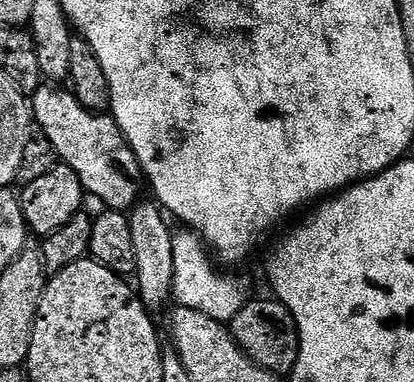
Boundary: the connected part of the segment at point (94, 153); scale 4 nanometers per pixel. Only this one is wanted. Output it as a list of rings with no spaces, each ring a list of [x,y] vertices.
[[[43,83],[33,95],[33,121],[43,128],[42,136],[50,143],[54,156],[72,169],[84,192],[99,199],[104,208],[128,212],[138,202],[139,185],[135,180],[142,178],[142,170],[113,117],[86,109],[75,100],[74,92]]]

